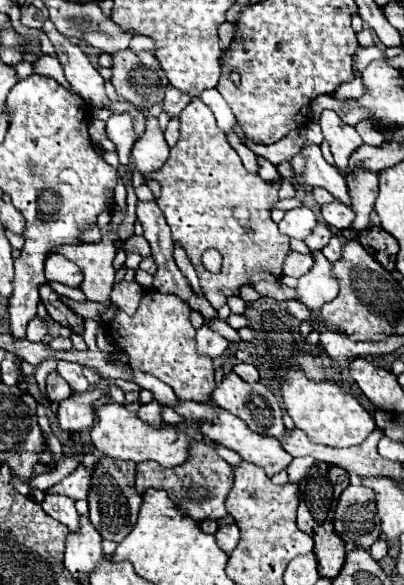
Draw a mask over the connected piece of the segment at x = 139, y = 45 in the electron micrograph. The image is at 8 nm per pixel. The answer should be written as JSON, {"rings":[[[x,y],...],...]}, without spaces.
{"rings":[[[133,37],[131,43],[129,43],[129,49],[135,51],[135,53],[137,53],[137,51],[153,51],[153,47],[155,47],[155,45],[153,45],[147,37]]]}

